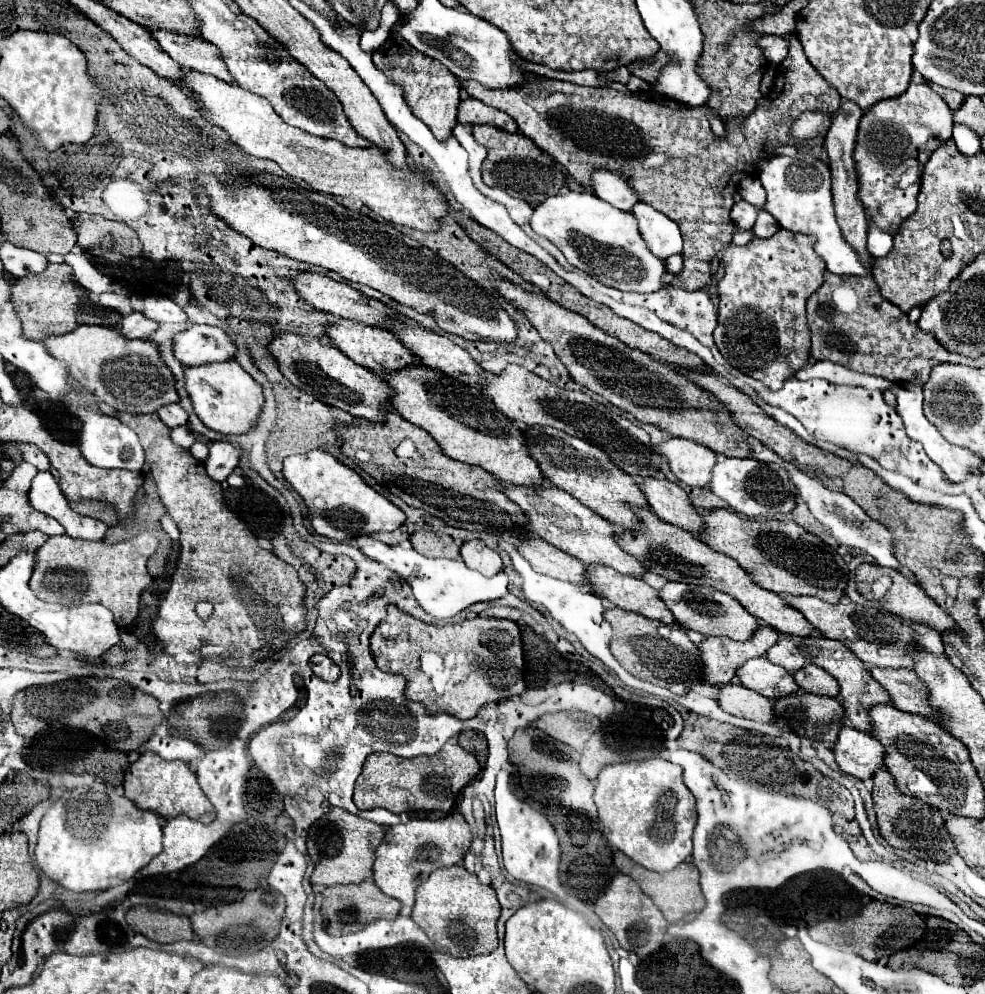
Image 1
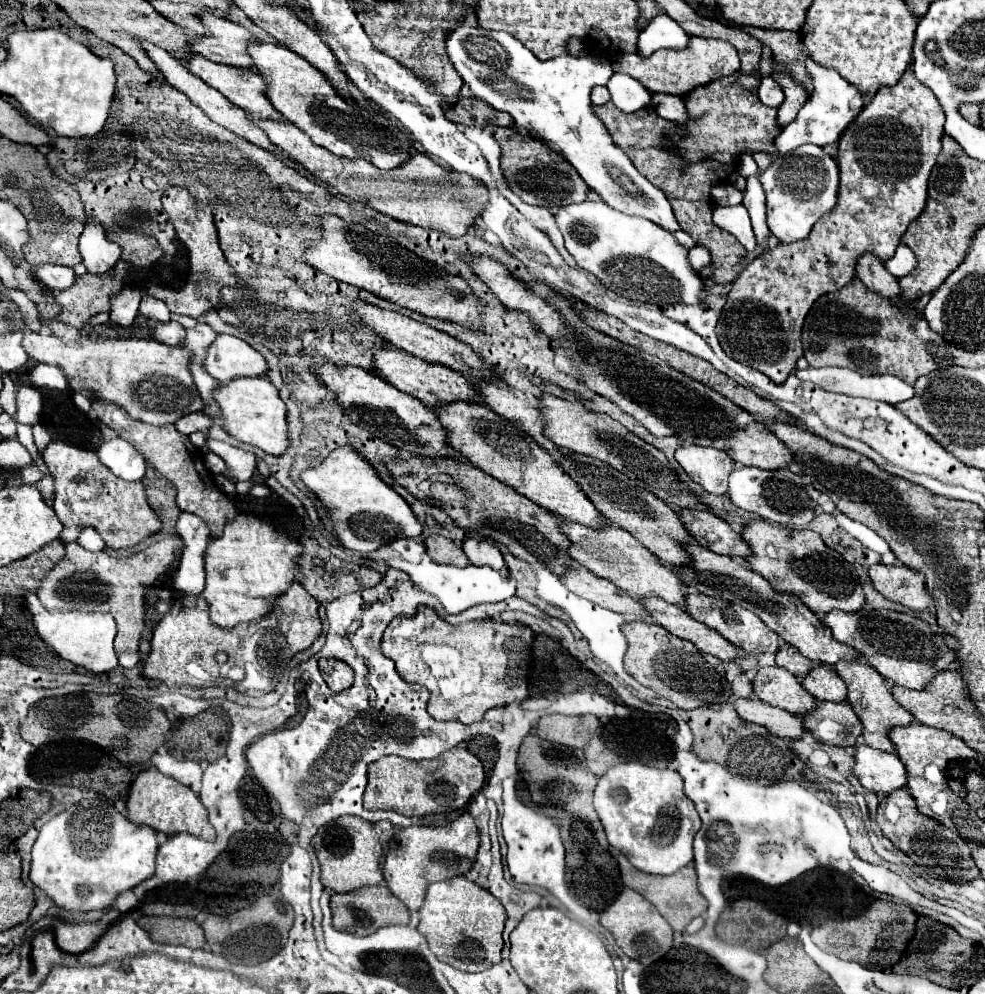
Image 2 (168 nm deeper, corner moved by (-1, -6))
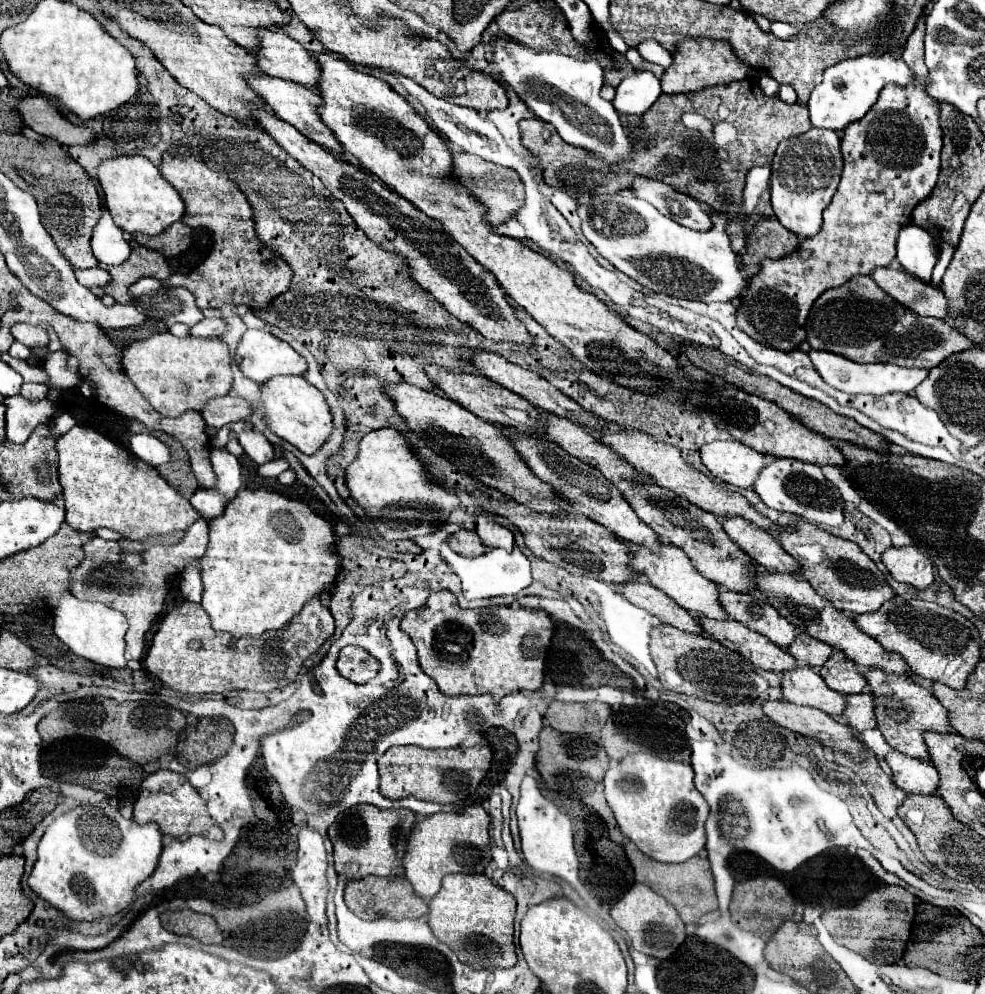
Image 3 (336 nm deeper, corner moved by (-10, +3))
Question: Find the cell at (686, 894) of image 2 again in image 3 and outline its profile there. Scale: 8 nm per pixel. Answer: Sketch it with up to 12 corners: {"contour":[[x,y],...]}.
{"contour":[[626,843],[636,881],[684,923],[718,909],[710,865],[696,855],[660,863]]}

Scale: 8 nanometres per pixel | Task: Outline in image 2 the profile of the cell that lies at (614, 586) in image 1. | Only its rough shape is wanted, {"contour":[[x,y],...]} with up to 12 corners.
{"contour":[[645,598],[651,618],[723,662],[741,654],[683,608]]}

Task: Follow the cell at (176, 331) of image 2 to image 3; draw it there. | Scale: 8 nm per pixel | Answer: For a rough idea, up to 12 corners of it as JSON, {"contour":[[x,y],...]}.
{"contour":[[202,319],[190,327],[194,337],[218,337],[224,333],[222,319]]}

